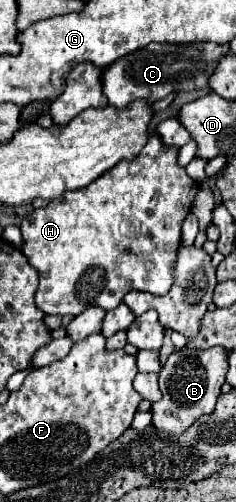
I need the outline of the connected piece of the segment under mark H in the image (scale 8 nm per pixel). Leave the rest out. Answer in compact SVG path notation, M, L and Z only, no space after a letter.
M150 135L148 143L132 163L122 161L122 165L116 165L110 173L98 177L94 185L66 193L66 197L54 199L22 219L22 253L38 271L40 283L34 301L42 313L76 317L82 309L92 305L110 311L122 303L124 293L130 289L152 295L168 293L172 283L170 265L174 263L174 253L182 241L180 225L198 193L198 183L186 175L184 167L176 163L176 157L178 149L162 149L160 137Z

